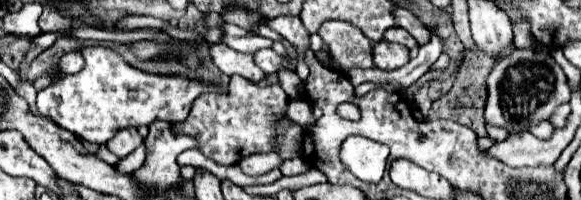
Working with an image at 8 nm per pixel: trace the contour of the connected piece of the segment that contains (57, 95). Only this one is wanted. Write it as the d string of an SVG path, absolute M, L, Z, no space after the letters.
M80 47L86 67L38 93L38 113L54 121L58 127L78 135L82 141L104 145L124 127L150 125L154 121L182 123L190 113L192 101L202 93L220 91L216 85L202 85L184 77L148 75L132 69L114 49Z

